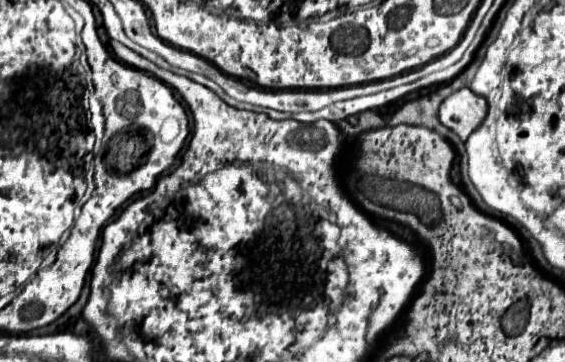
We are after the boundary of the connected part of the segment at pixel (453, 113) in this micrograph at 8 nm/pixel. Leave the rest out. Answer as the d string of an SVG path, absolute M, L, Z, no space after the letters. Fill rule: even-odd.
M463 87L449 95L439 107L439 121L459 135L461 141L467 141L471 131L475 131L487 115L487 101L473 93L469 87Z

